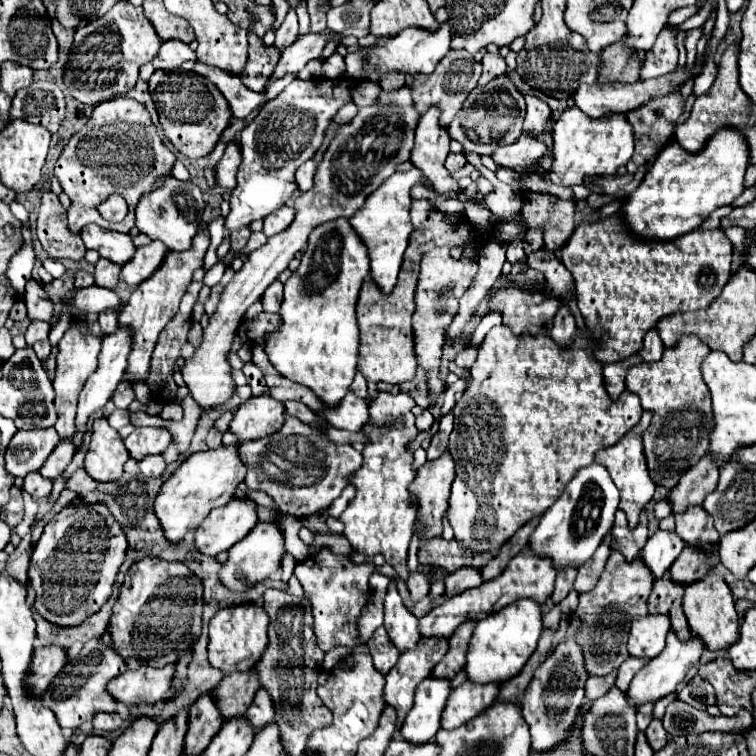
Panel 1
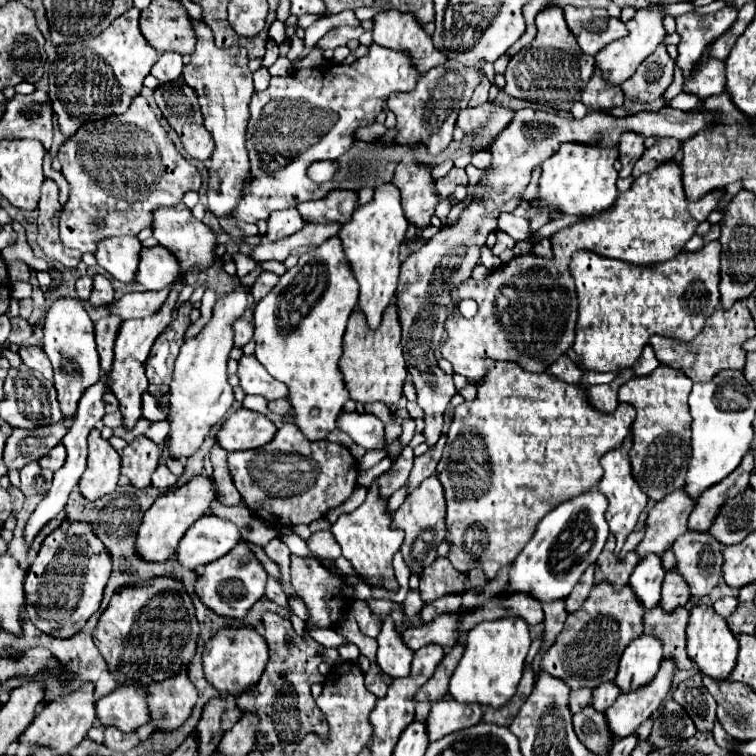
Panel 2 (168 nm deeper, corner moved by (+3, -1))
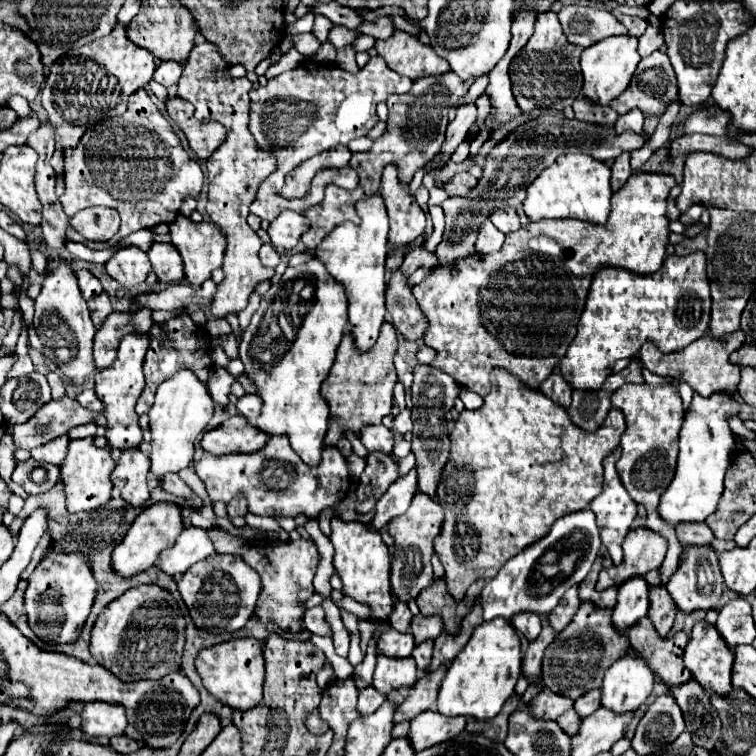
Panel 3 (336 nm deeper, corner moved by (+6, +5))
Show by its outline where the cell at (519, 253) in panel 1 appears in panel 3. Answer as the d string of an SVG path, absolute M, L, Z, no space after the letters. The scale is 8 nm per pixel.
M568 153L558 157L536 177L536 181L532 181L532 185L528 185L524 213L530 221L574 217L590 223L604 223L610 215L610 197L610 167L592 155Z

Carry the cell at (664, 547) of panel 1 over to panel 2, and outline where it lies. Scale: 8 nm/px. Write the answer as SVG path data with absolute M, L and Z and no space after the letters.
M647 555L643 563L637 563L629 585L645 609L653 609L659 603L663 577L665 571L661 567L661 559L655 559L655 555Z

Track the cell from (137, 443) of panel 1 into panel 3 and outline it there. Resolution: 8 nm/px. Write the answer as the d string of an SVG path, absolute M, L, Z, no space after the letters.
M132 447L122 451L110 479L128 503L144 505L150 499L148 473L150 473L148 453L144 453L138 447Z

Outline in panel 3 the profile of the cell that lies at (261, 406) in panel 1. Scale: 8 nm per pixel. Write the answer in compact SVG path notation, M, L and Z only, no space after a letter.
M234 415L226 419L220 427L206 431L200 445L212 455L224 455L224 453L252 453L256 449L262 449L266 441L268 435L252 427L244 415Z

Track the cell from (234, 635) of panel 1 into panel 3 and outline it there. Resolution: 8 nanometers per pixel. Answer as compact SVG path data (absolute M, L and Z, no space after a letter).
M236 637L212 647L206 647L196 657L196 669L202 677L204 687L224 705L232 709L250 709L262 699L264 683L264 659L262 641L254 637Z

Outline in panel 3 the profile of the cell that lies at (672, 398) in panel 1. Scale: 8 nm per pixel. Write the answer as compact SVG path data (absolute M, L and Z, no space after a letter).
M678 379L658 387L652 387L648 383L642 385L624 383L620 389L612 393L612 405L622 409L626 417L626 431L620 443L622 455L616 463L618 475L624 481L624 487L628 489L632 499L646 507L648 527L664 537L670 537L670 533L674 533L674 527L668 525L668 521L660 521L660 517L656 517L656 505L660 503L660 493L664 493L668 481L672 481L672 473L676 469L676 457L678 457L676 437L680 433L684 417L678 383L680 383Z

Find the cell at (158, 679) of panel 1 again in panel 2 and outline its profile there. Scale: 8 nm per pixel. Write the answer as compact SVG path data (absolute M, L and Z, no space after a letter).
M141 685L115 687L109 695L95 701L95 711L101 727L117 727L131 733L147 723L145 689Z

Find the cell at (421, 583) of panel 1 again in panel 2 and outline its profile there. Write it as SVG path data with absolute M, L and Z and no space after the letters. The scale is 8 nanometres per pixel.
M409 591L407 593L407 599L403 601L405 615L407 617L413 617L413 615L417 615L421 611L421 607L423 607L423 601L419 599L419 591Z

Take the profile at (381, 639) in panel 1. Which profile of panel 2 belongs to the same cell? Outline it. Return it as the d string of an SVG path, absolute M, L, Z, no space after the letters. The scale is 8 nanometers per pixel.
M373 663L371 669L369 669L369 673L365 675L365 687L367 687L377 699L385 697L385 693L387 693L387 685L385 685L383 679L379 677L379 671L381 671L381 667L379 667L377 663Z

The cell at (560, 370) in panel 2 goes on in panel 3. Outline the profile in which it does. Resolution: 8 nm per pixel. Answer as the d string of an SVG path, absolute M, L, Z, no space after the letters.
M552 373L542 385L540 385L540 391L550 397L552 401L560 403L562 407L568 407L570 405L570 395L572 395L572 387L564 381L562 373Z

